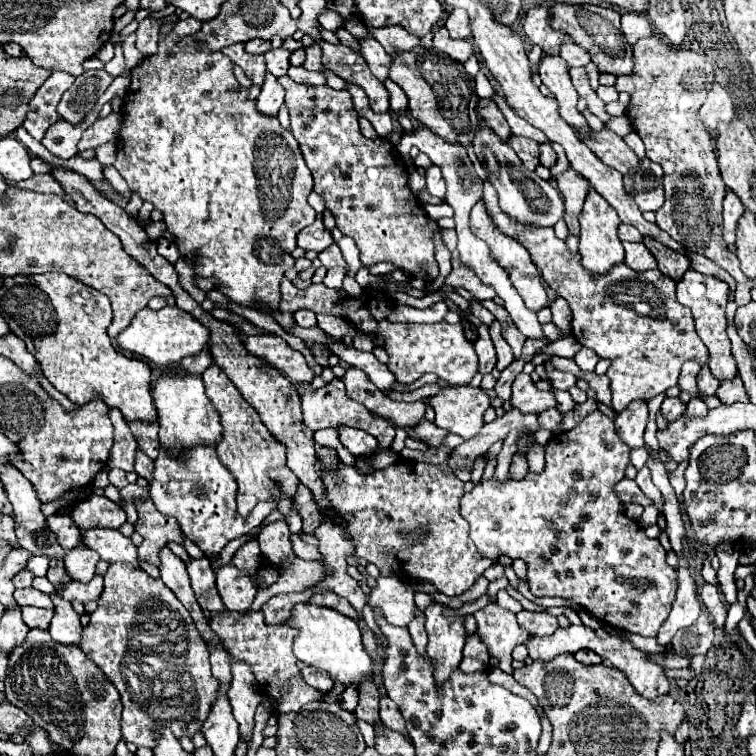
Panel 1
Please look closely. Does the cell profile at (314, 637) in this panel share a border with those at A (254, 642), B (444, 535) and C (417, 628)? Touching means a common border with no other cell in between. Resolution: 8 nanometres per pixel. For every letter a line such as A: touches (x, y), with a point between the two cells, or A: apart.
A: touches (293, 640)
B: touches (292, 608)
C: apart

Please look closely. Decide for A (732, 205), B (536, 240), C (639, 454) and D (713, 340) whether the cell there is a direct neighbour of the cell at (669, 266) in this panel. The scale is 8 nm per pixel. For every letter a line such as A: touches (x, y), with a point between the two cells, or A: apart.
A: apart
B: touches (667, 275)
C: apart
D: touches (682, 275)

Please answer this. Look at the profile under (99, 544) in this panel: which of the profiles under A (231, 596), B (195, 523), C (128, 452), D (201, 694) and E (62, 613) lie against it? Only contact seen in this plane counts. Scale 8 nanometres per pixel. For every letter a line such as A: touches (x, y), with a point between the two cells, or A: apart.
A: apart
B: apart
C: apart
D: touches (125, 562)
E: apart

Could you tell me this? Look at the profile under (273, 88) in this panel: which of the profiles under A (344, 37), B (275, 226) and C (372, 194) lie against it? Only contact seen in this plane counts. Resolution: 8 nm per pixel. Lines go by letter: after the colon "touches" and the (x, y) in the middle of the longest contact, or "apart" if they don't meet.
A: apart
B: touches (262, 112)
C: touches (283, 88)

